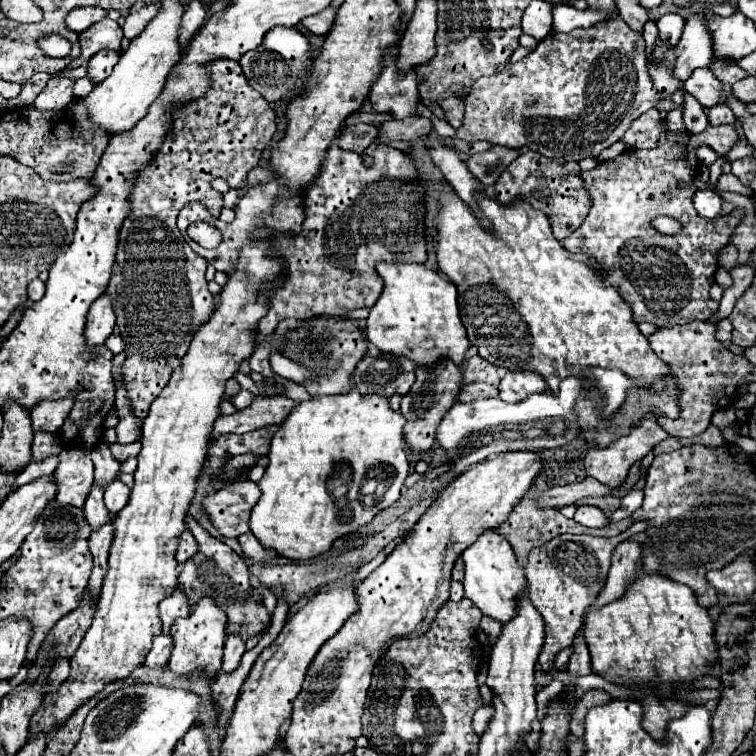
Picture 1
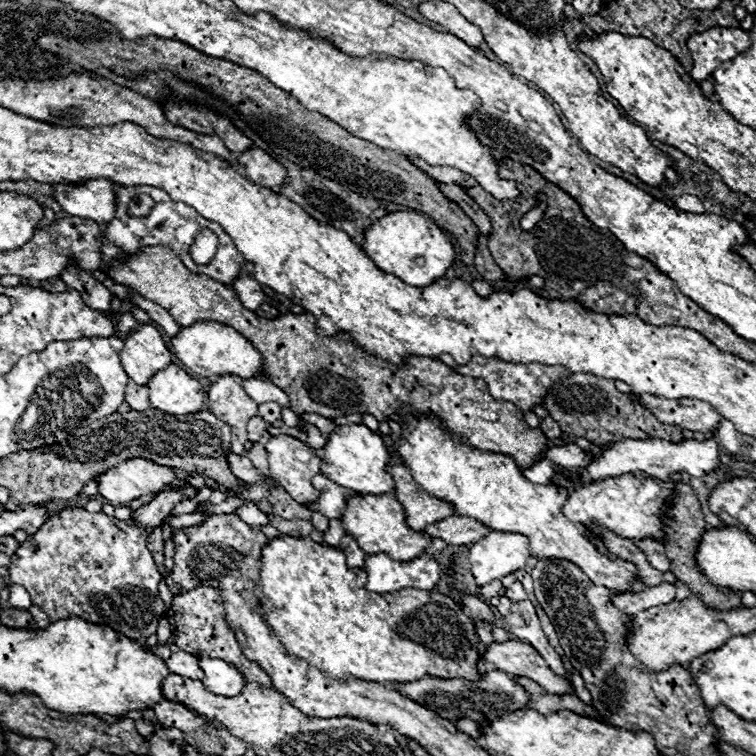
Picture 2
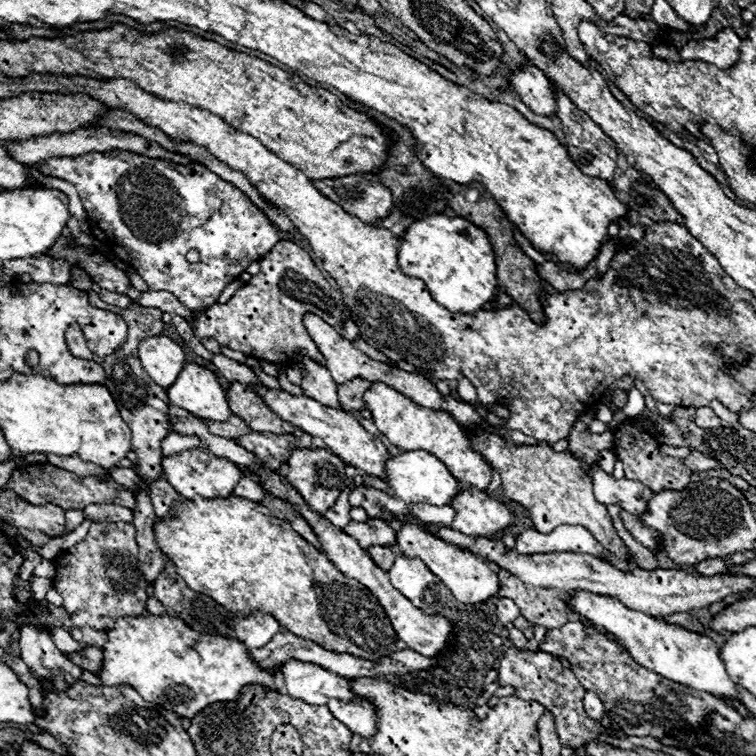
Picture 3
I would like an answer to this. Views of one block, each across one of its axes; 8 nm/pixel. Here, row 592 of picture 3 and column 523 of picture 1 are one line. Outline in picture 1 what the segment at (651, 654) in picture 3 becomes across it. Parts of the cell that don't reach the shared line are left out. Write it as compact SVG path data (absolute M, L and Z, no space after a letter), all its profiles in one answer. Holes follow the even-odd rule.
M488 530L480 534L480 538L462 552L462 560L466 564L466 598L470 598L484 616L490 616L502 624L506 624L506 620L512 620L518 596L528 590L528 584L524 578L524 568L518 564L508 540L496 534L494 530Z

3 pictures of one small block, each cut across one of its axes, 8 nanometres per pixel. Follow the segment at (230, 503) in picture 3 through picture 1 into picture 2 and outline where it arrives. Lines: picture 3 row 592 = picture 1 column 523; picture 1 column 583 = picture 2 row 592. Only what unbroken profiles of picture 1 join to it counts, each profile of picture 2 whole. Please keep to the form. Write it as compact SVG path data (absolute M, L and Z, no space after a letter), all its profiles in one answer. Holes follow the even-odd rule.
M280 534L272 538L260 554L260 578L256 584L256 598L262 602L272 632L284 642L290 654L296 654L312 666L328 672L332 678L348 674L366 682L412 682L426 674L436 678L466 678L478 680L478 636L474 622L448 596L424 590L400 590L398 594L368 594L366 574L362 568L348 568L346 556L340 548L316 544L310 538L294 538Z

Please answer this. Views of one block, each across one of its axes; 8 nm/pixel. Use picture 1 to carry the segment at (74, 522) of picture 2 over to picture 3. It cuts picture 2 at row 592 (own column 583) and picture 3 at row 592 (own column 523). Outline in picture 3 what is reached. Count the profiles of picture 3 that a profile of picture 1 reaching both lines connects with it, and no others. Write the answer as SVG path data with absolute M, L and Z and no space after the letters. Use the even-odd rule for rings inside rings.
M112 522L92 524L86 540L56 558L56 576L52 584L64 596L64 608L76 628L106 632L114 628L118 618L136 618L146 610L148 582L138 566L136 530L132 524L124 526L128 528L120 528L120 524Z

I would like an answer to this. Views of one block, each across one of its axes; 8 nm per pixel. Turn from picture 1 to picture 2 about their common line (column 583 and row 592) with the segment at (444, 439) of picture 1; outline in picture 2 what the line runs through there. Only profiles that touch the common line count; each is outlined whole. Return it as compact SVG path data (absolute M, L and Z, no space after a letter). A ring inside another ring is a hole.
M386 554L366 556L364 570L368 574L366 590L378 594L392 594L404 588L432 592L440 580L440 566L428 556L412 562L396 562Z

